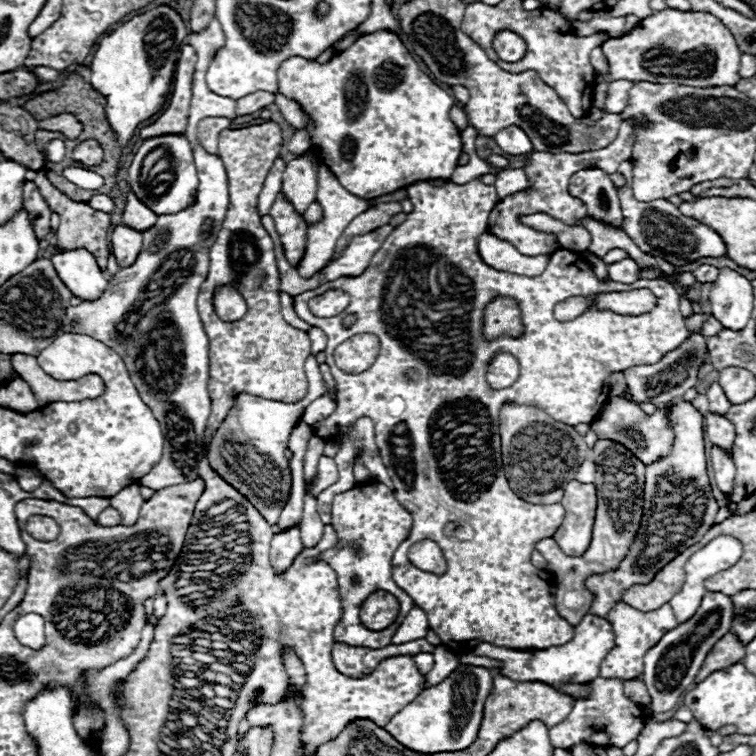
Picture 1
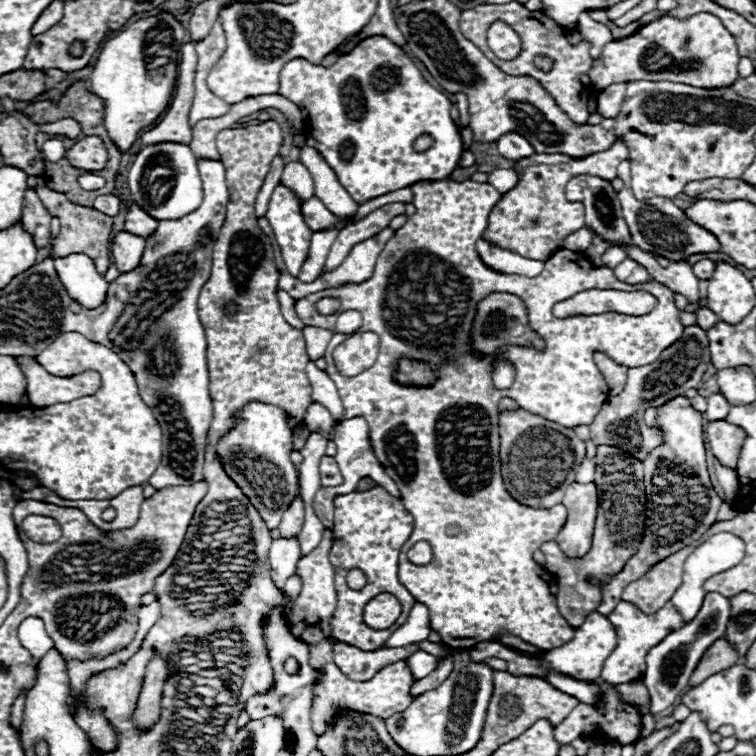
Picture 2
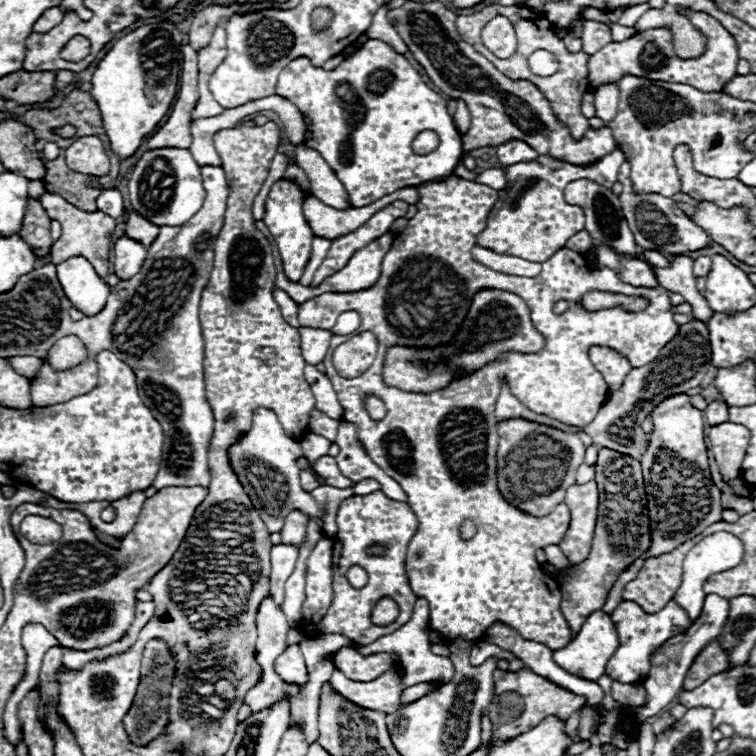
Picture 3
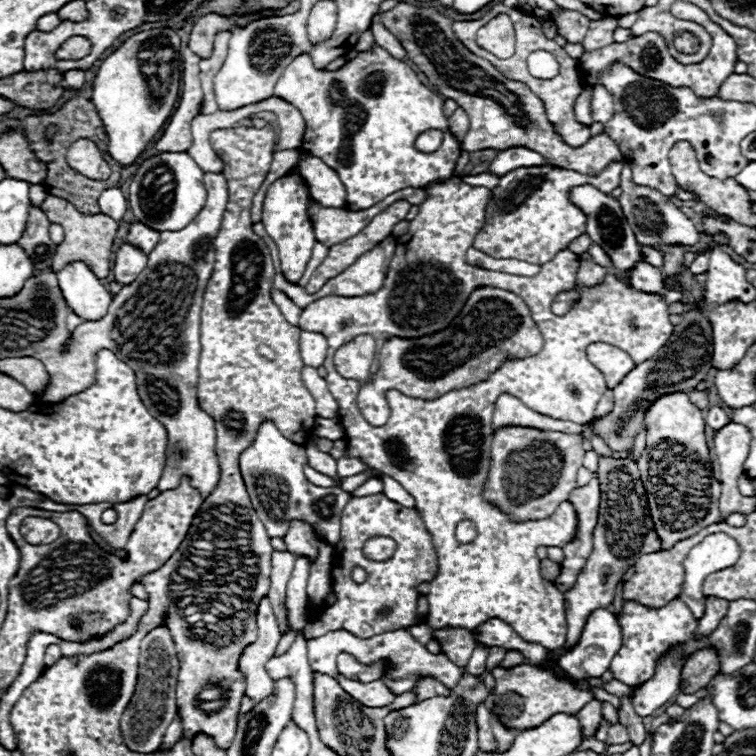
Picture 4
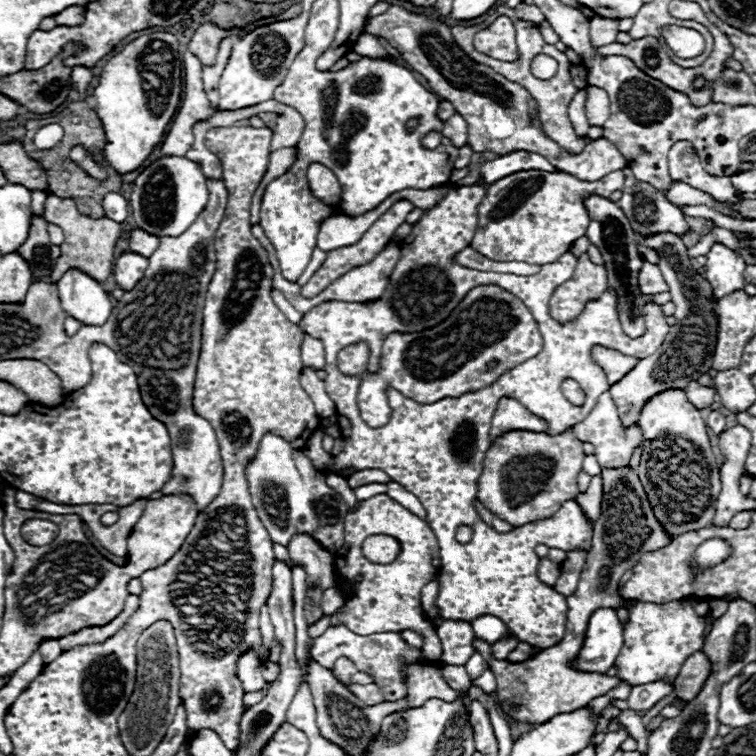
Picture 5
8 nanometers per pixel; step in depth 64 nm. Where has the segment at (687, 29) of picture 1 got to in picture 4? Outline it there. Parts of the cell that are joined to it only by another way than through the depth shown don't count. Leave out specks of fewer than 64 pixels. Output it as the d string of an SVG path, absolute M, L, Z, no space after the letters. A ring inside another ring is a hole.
M674 2L672 4L672 14L676 18L682 18L682 20L698 22L698 24L702 24L712 34L712 54L708 54L706 60L702 60L700 64L690 64L690 66L678 64L668 54L668 48L666 48L664 38L660 34L650 32L646 36L638 36L638 38L632 38L628 42L614 42L614 44L606 46L606 48L598 48L594 52L584 52L584 56L580 58L580 66L586 72L586 82L594 86L596 84L596 78L598 78L598 72L602 68L608 68L610 66L610 60L622 60L624 64L630 64L634 70L644 72L646 76L650 76L654 80L662 80L664 84L670 84L674 88L680 88L680 86L682 88L690 88L700 98L716 96L718 86L722 84L722 80L726 80L726 76L730 76L730 72L734 72L734 64L736 64L736 44L734 44L734 40L718 24L714 24L706 16L704 10L700 10L698 6L694 6L690 2Z

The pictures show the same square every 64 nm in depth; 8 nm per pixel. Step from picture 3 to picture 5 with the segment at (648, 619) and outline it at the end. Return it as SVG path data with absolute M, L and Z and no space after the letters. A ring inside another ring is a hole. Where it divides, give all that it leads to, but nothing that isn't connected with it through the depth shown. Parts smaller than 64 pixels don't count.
M674 600L668 604L638 602L630 608L630 620L624 624L624 646L616 660L618 678L632 686L658 680L674 684L684 660L702 650L702 630L704 616L698 616L686 600Z

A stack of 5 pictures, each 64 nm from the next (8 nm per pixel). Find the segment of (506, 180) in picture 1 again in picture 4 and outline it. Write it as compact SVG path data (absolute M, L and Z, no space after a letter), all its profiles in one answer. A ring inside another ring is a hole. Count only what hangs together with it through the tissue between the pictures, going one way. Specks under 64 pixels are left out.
M484 172L475 176L465 176L462 180L472 186L484 186L489 189L495 188L498 185L500 177L491 174L490 172Z

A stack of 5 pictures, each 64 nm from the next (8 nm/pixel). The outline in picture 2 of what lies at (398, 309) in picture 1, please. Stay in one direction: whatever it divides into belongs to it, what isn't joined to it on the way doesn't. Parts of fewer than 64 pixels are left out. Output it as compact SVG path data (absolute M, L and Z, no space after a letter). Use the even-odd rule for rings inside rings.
M452 178L426 181L426 184L425 181L417 182L410 188L412 188L414 200L416 200L416 214L412 214L408 218L408 222L386 244L386 248L378 256L374 276L370 280L366 280L366 284L356 284L356 286L346 284L342 288L328 288L328 290L310 294L296 302L296 312L304 324L314 324L318 328L332 330L340 312L358 310L362 314L362 326L360 326L359 332L370 331L380 336L382 348L378 352L374 366L357 376L345 377L336 370L332 352L336 346L351 335L334 334L328 344L326 356L324 356L326 372L334 380L340 400L344 404L343 420L354 417L366 418L366 422L370 426L370 442L373 451L376 452L376 458L384 466L386 474L398 484L398 488L402 492L402 502L408 508L408 512L414 516L414 532L400 552L398 574L400 574L402 584L412 592L412 596L418 602L424 602L428 606L430 628L434 632L438 632L442 636L442 642L452 649L470 649L478 642L496 640L498 632L510 632L528 644L534 644L542 650L552 650L552 648L558 648L558 646L566 644L568 640L572 640L574 628L562 618L562 614L557 608L558 584L556 578L553 579L554 575L550 572L544 572L544 568L534 562L532 554L544 542L556 540L558 532L566 524L568 512L566 512L564 504L558 504L550 510L526 508L526 506L518 504L516 500L512 500L512 496L506 492L506 488L502 484L500 458L498 458L498 448L500 448L498 400L508 396L508 398L516 400L518 404L522 404L524 410L540 414L546 420L558 422L566 428L574 428L574 426L582 426L582 424L588 426L594 420L594 416L598 414L600 406L608 398L608 386L604 382L602 372L596 368L592 354L606 352L612 360L616 360L618 364L624 364L624 366L652 364L654 360L658 360L662 350L666 350L670 344L674 344L674 340L678 340L678 336L682 336L684 326L680 324L680 318L678 318L680 310L674 304L674 292L670 288L666 288L658 282L624 284L614 276L612 268L604 268L604 266L596 268L590 264L590 260L586 260L586 256L582 252L572 252L572 250L564 250L564 248L554 252L554 256L546 260L544 272L540 276L526 278L526 276L496 272L496 270L488 268L486 264L482 264L482 260L478 258L478 254L474 250L478 238L486 230L490 210L500 200L500 193L496 188L492 188L489 183L478 183L472 180L454 182ZM476 186L482 186L482 188L476 188ZM432 272L436 276L434 284L436 284L436 292L442 298L442 304L456 304L456 306L430 306L430 278L432 278L430 274ZM592 288L626 290L626 292L644 290L644 292L654 294L658 302L656 302L654 310L644 316L626 316L626 314L618 314L618 312L604 312L604 314L592 314L592 316L580 314L580 316L572 316L572 318L556 318L552 314L552 306L556 302L572 298L574 294L592 290ZM490 292L508 292L508 294L522 298L526 304L526 310L528 310L530 326L546 342L546 348L540 352L534 348L522 348L522 346L506 346L500 350L500 354L502 352L508 354L508 360L512 364L516 364L514 384L508 390L496 390L492 384L494 358L492 356L478 358L478 356L472 356L472 352L468 350L468 330L470 330L470 324L472 324L472 318L476 312L476 304L478 304L478 300L482 300L482 296L488 296ZM326 296L334 296L340 300L340 310L336 314L322 316L316 310L316 302ZM428 308L430 308L430 314L426 312ZM438 314L446 316L446 320L438 322ZM444 324L450 324L450 326L444 328ZM438 326L440 326L440 330L438 330ZM434 334L436 334L436 338L434 338ZM438 334L440 334L440 342L436 344ZM442 336L452 336L450 344L442 344ZM400 356L428 360L432 364L432 368L438 370L438 376L440 376L438 382L430 388L408 388L408 386L400 386L400 384L392 382L392 370L394 370L394 364L400 360ZM454 406L482 408L486 412L486 416L490 418L490 430L486 436L488 438L486 446L470 448L470 458L468 458L468 448L460 448L458 464L448 464L448 472L446 472L446 464L440 460L438 446L436 446L436 422L442 419L448 408L454 408ZM420 540L430 542L432 554L434 554L432 562L428 562L424 566L412 564L406 556L406 552ZM542 574L544 574L544 578L542 578Z

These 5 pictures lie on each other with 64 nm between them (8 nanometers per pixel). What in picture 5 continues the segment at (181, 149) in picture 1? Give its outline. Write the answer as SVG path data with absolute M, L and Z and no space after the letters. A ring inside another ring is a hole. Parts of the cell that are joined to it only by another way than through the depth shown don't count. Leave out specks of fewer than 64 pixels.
M166 156L150 164L134 182L130 194L130 208L140 230L154 236L180 236L188 230L208 202L206 178L198 164L182 156Z

